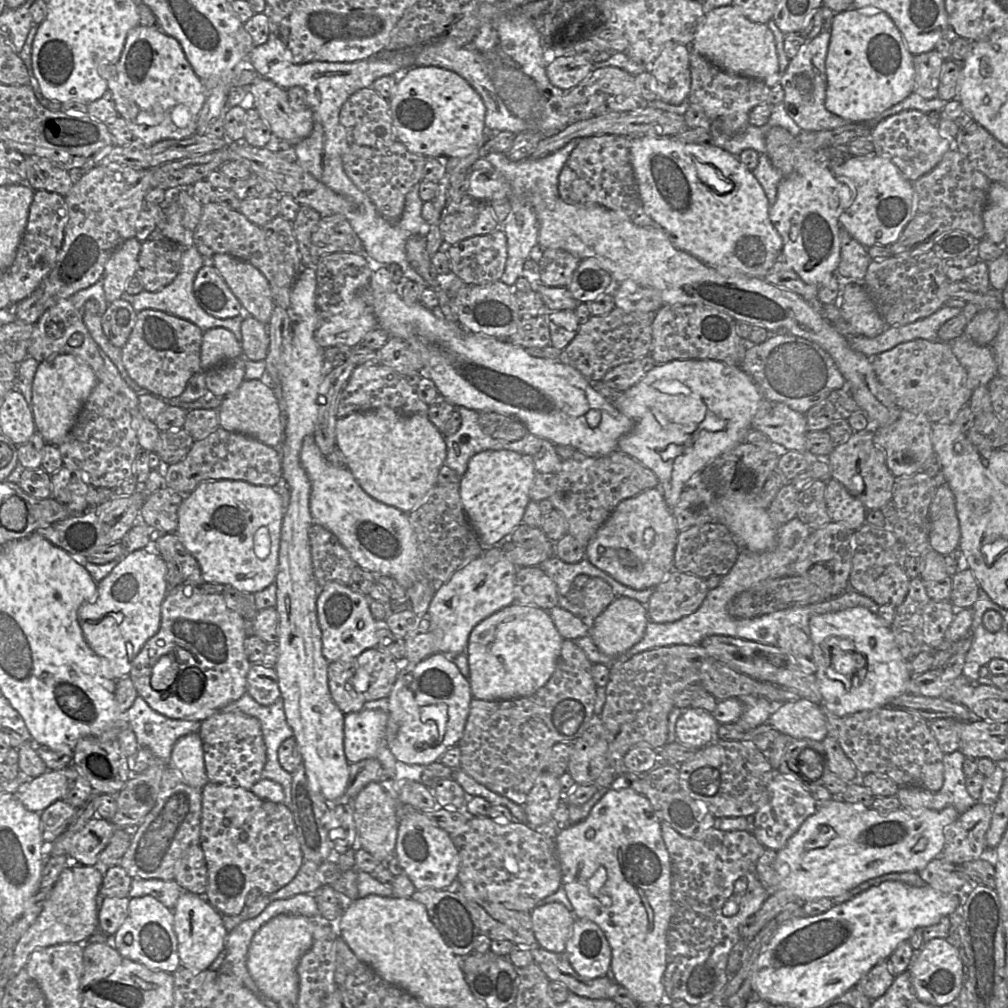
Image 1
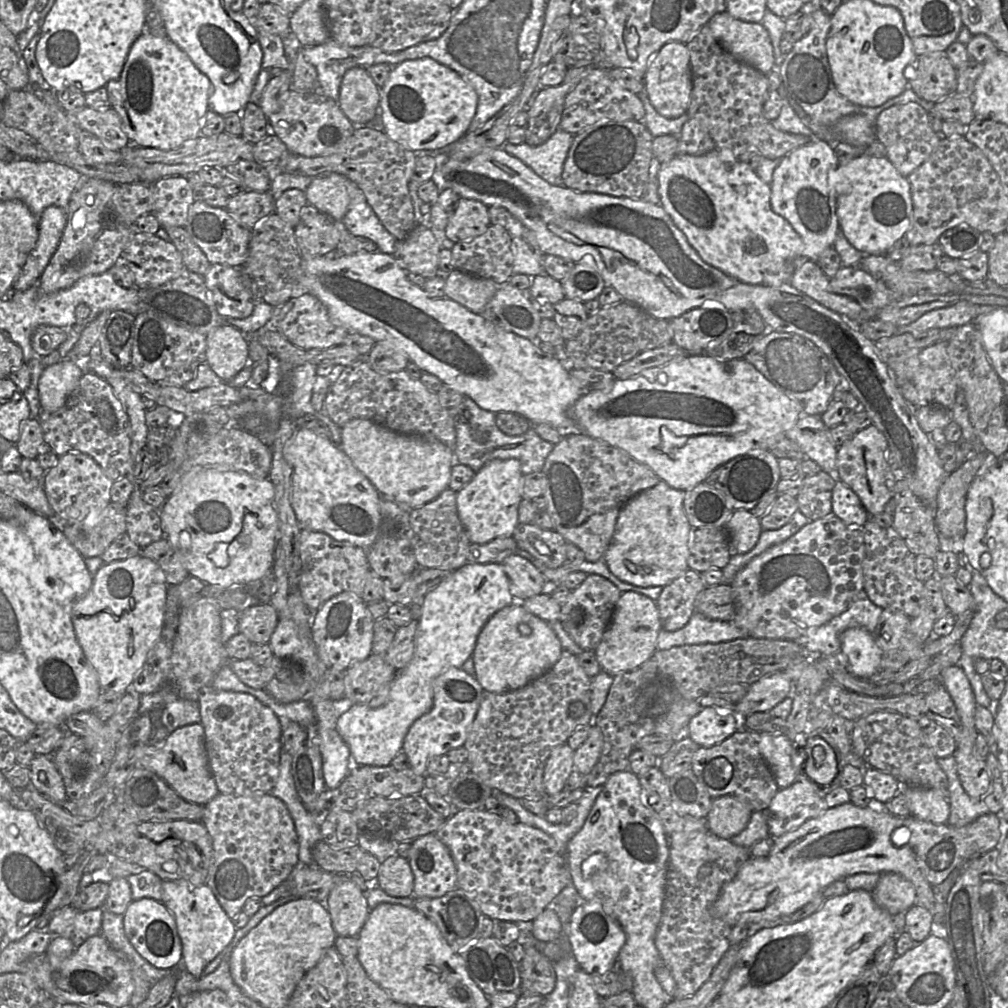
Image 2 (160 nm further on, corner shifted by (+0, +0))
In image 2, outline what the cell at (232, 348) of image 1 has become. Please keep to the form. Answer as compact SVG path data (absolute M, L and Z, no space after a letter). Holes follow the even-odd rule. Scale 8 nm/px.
M230 325L214 327L206 335L206 362L226 383L250 363L247 336Z

